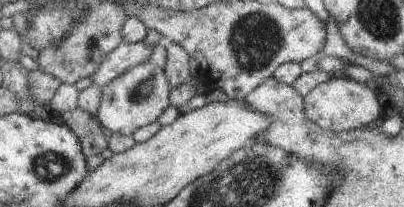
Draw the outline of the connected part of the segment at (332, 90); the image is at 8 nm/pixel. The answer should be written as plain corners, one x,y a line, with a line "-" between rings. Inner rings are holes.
338,74
319,84
304,100
308,118
312,122
324,130
347,132
347,130
357,130
361,126
369,126
379,120
383,106
379,104
377,96
378,90
371,90
364,83
352,80
348,74

